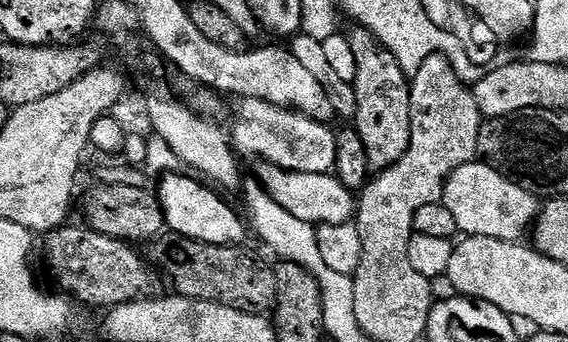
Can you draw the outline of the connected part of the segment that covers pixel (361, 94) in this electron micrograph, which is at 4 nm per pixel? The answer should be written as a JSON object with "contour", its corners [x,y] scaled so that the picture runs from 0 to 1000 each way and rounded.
{"contour":[[[620,79],[620,94],[609,96],[614,135],[621,135],[621,158],[629,170],[629,228],[625,272],[629,275],[629,333],[621,368],[636,392],[636,415],[643,415],[643,450],[650,450],[650,485],[655,497],[673,497],[692,485],[720,433],[724,401],[724,249],[718,213],[706,205],[699,170],[678,132],[653,96],[648,82]]]}

